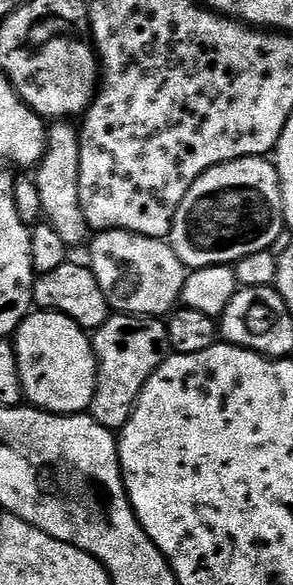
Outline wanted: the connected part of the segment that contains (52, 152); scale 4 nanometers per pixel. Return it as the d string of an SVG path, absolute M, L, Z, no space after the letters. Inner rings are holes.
M55 121L46 132L46 155L33 175L36 188L40 188L40 204L45 221L49 222L52 228L56 228L67 248L82 245L85 247L92 234L80 204L81 143L79 127L73 121Z

